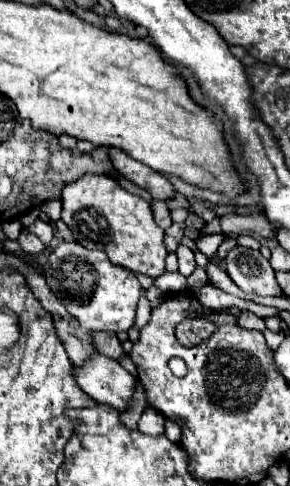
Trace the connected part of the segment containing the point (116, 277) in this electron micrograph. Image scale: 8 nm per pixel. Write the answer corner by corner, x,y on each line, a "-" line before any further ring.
62,242
42,266
52,294
80,320
84,328
104,332
126,332
136,318
142,286
134,272
114,266
104,252
86,250
78,242

